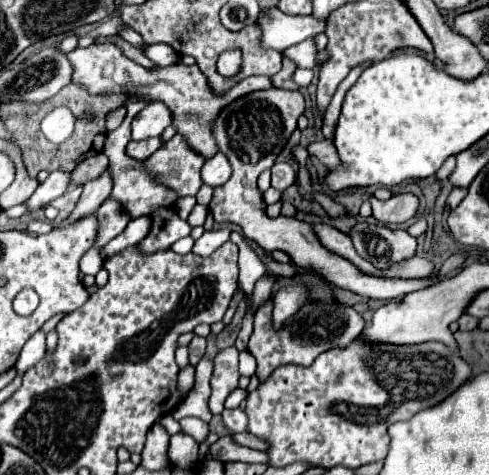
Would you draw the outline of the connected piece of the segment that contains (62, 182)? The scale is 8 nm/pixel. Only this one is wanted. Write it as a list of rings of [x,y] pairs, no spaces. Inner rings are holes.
[[[58,169],[58,171],[52,171],[50,177],[48,177],[44,183],[40,183],[40,187],[34,191],[34,195],[26,201],[26,207],[28,207],[30,211],[42,209],[42,207],[46,207],[52,199],[60,197],[68,187],[70,187],[70,173],[60,171],[60,169]]]

